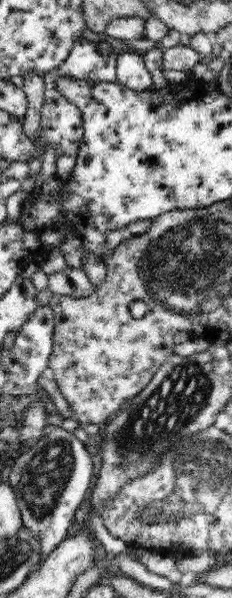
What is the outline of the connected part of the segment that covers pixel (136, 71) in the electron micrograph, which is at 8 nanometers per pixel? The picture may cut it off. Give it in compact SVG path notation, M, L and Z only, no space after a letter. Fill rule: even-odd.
M119 51L114 57L116 80L121 84L135 90L145 90L153 86L142 55L133 51Z

